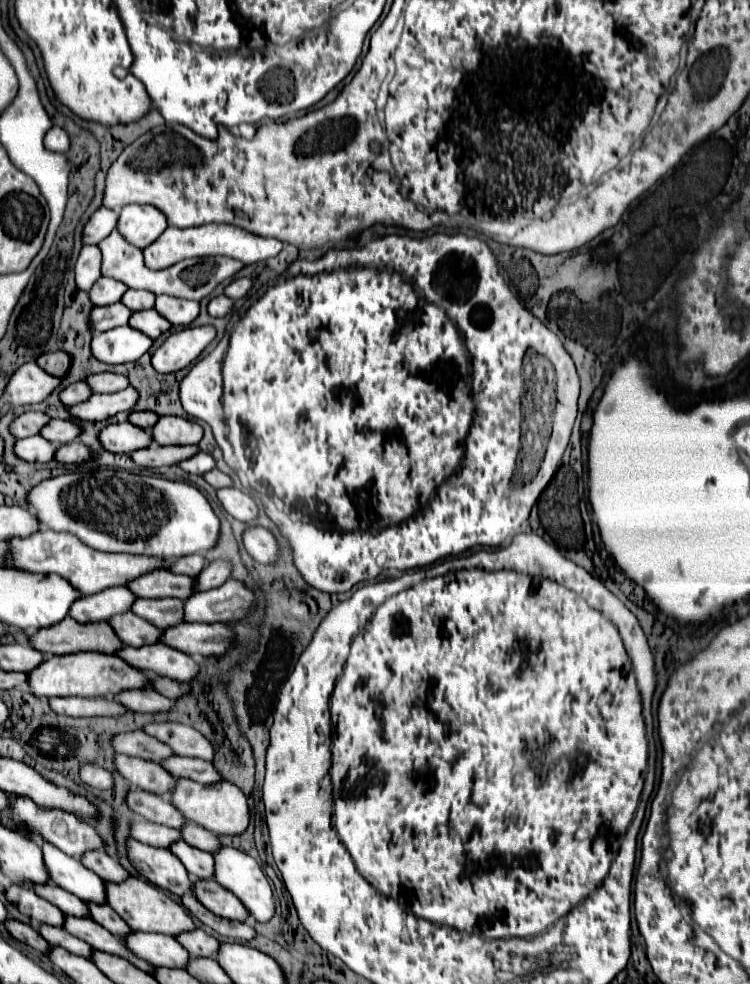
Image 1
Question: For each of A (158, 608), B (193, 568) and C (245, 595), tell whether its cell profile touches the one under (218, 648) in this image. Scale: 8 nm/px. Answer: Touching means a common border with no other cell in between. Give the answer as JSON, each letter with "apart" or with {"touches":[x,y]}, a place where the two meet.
{"A":{"touches":[172,626]},"B":"apart","C":{"touches":[205,622]}}

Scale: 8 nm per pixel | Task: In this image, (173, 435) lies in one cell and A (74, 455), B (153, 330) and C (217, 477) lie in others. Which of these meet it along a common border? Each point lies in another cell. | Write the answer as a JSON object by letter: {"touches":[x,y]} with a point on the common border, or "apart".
{"A":"apart","B":"apart","C":"apart"}

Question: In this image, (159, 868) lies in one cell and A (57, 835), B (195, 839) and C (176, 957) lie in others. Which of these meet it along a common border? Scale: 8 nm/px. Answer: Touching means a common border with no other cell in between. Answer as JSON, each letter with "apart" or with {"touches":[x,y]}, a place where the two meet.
{"A":"apart","B":"apart","C":"apart"}

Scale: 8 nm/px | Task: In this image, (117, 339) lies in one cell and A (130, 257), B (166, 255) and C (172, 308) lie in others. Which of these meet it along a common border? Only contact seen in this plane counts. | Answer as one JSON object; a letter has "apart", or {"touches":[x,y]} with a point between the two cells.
{"A":"apart","B":"apart","C":"apart"}

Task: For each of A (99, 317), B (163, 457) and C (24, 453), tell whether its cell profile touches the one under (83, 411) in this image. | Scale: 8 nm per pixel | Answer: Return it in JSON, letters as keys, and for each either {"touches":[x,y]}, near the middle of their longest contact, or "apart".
{"A":"apart","B":"apart","C":"apart"}

